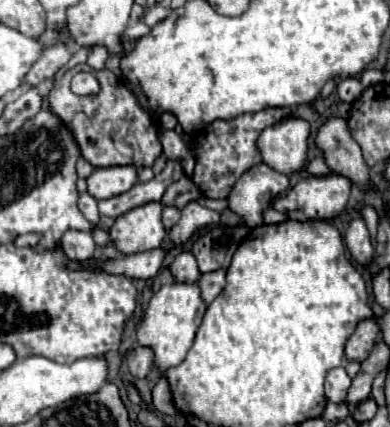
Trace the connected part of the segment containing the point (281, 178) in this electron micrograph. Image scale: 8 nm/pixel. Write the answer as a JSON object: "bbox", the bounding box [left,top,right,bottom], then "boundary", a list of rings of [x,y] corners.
{"bbox":[227,164,289,228],"boundary":[[[257,164],[235,182],[227,204],[253,228],[263,224],[263,214],[271,200],[285,190],[289,190],[289,178],[285,174],[275,172],[267,164]]]}

